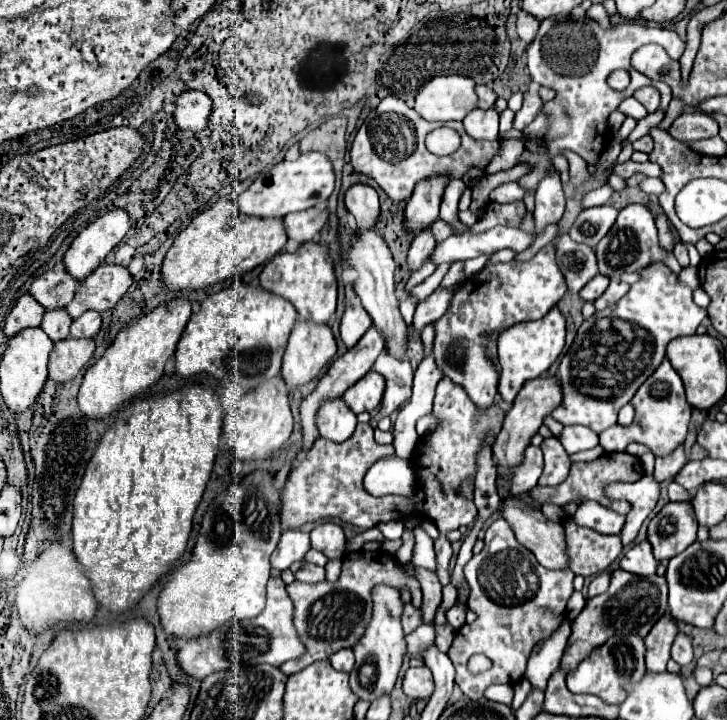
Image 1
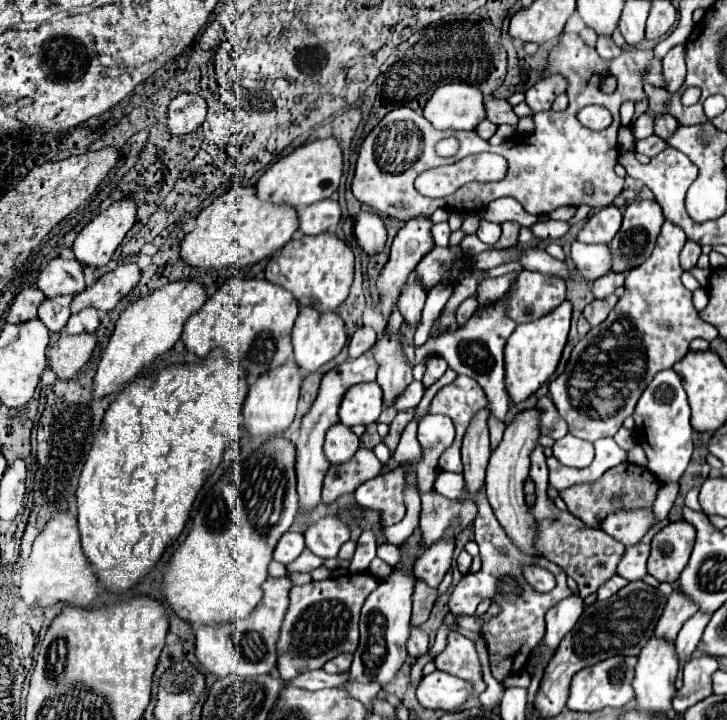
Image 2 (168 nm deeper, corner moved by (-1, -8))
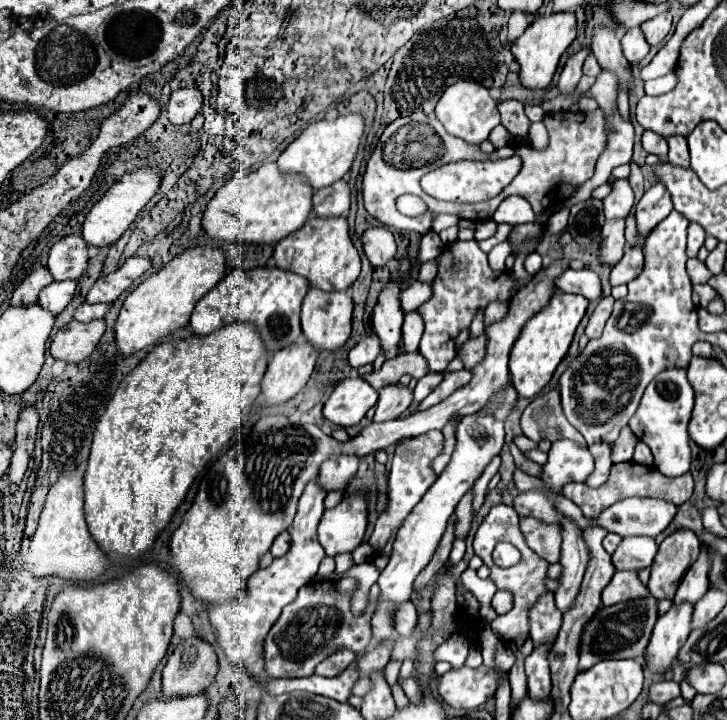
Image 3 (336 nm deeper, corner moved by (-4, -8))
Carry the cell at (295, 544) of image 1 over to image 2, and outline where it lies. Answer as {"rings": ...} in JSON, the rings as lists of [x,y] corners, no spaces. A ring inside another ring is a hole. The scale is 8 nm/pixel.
{"rings":[[[285,532],[283,538],[275,546],[273,558],[277,562],[281,562],[281,564],[289,564],[303,552],[303,548],[305,548],[303,534],[299,534],[299,532]]]}

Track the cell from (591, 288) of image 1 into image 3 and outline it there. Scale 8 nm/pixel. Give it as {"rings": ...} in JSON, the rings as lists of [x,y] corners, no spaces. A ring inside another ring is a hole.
{"rings":[[[630,248],[630,250],[626,250],[624,258],[610,272],[610,286],[628,284],[630,280],[634,280],[640,274],[642,266],[644,266],[642,248]]]}

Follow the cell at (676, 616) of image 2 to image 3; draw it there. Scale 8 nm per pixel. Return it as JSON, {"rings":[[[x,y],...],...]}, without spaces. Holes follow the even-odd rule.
{"rings":[[[702,546],[698,560],[690,566],[690,570],[686,572],[686,576],[682,578],[682,582],[678,586],[678,592],[674,596],[674,606],[682,604],[682,602],[688,602],[694,606],[708,592],[708,588],[710,588],[708,570],[710,570],[710,558]]]}

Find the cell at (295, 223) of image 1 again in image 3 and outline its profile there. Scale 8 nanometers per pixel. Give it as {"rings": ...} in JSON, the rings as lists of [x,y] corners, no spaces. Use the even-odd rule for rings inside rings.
{"rings":[[[334,182],[332,186],[314,192],[312,214],[316,218],[338,218],[346,216],[350,208],[350,188],[348,182]]]}

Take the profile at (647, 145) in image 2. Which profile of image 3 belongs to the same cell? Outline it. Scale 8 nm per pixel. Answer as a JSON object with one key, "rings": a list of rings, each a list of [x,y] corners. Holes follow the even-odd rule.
{"rings":[[[644,132],[642,136],[642,146],[648,154],[656,154],[660,160],[666,160],[666,154],[668,154],[668,142],[664,136],[656,134],[656,132]]]}

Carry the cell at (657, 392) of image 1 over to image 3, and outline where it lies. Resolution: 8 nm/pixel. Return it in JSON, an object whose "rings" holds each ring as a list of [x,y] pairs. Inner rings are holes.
{"rings":[[[670,368],[660,372],[646,388],[642,402],[636,414],[630,420],[632,432],[650,446],[654,454],[654,466],[664,476],[682,476],[690,470],[690,438],[688,438],[688,422],[694,406],[694,390],[688,384],[684,368]]]}

